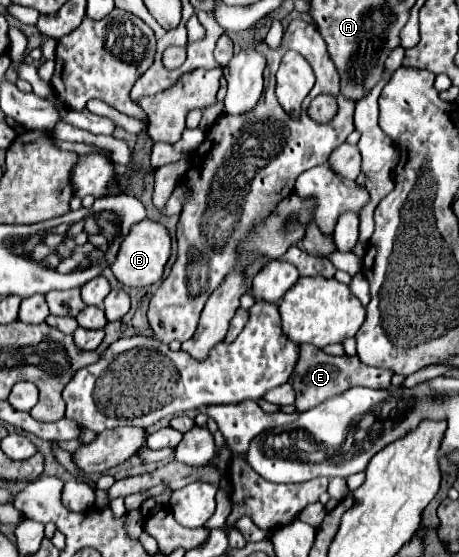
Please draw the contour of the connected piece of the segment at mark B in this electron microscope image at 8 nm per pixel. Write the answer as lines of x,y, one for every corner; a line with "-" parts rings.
144,218
142,222
138,222
136,226
132,226
130,234
124,238
124,242
120,244
118,256
114,260
114,264
110,266
114,276
118,278
118,282
122,282
124,286
132,286
132,288
146,288
156,284
162,278
164,266
170,258
170,248
172,248
172,240
170,240
170,232
164,224

